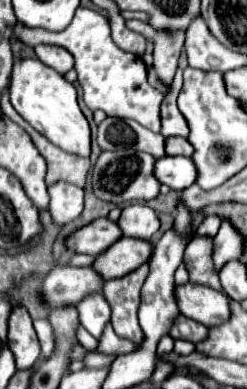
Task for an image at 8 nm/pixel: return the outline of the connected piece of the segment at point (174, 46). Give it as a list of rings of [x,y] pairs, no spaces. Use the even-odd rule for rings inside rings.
[[[129,20],[129,22],[125,22],[125,26],[133,32],[143,34],[147,40],[155,40],[153,68],[155,68],[159,82],[169,86],[173,82],[173,76],[177,70],[177,60],[179,60],[183,42],[185,42],[183,32],[157,32],[139,20]]]

